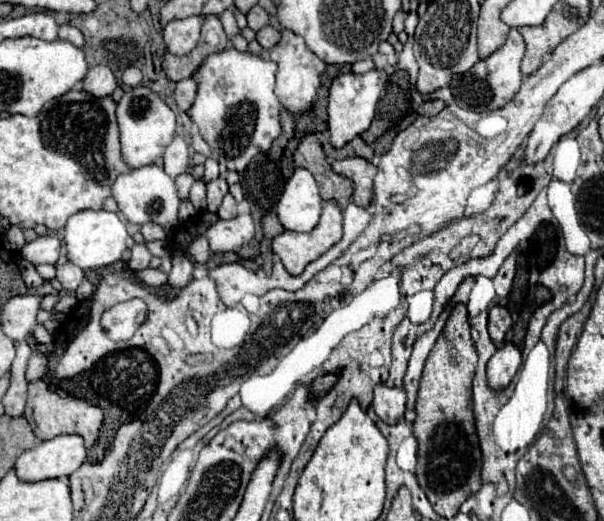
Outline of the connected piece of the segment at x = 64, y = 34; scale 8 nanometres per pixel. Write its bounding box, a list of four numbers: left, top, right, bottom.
[58,24,84,46]

